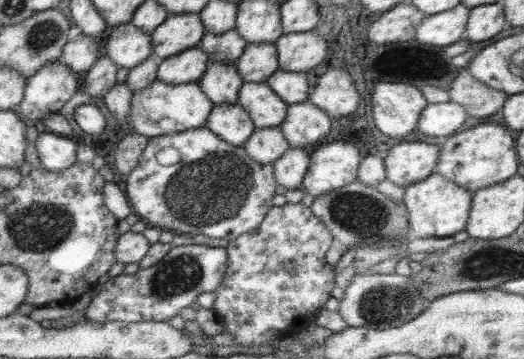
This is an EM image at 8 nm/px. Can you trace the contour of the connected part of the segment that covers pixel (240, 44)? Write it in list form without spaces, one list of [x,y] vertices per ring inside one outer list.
[[[237,29],[227,30],[220,35],[206,32],[200,44],[201,50],[209,56],[211,62],[236,62],[245,52],[245,46],[247,42]]]

